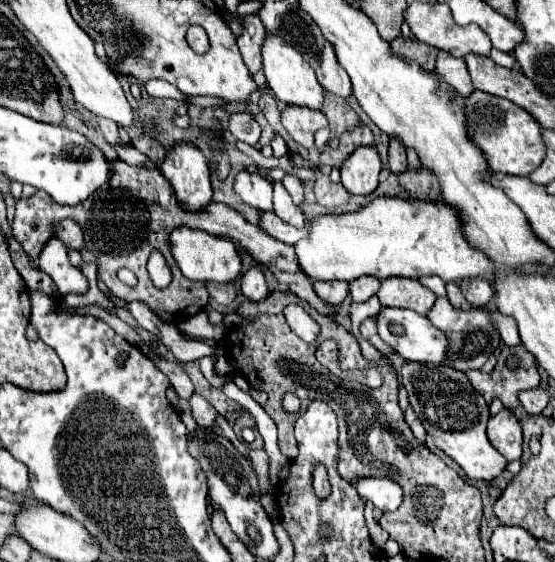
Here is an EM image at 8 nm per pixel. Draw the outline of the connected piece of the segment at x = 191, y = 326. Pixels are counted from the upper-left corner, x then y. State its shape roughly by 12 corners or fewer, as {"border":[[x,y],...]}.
{"border":[[198,312],[178,324],[192,338],[223,341],[227,329],[212,326],[206,312]]}

